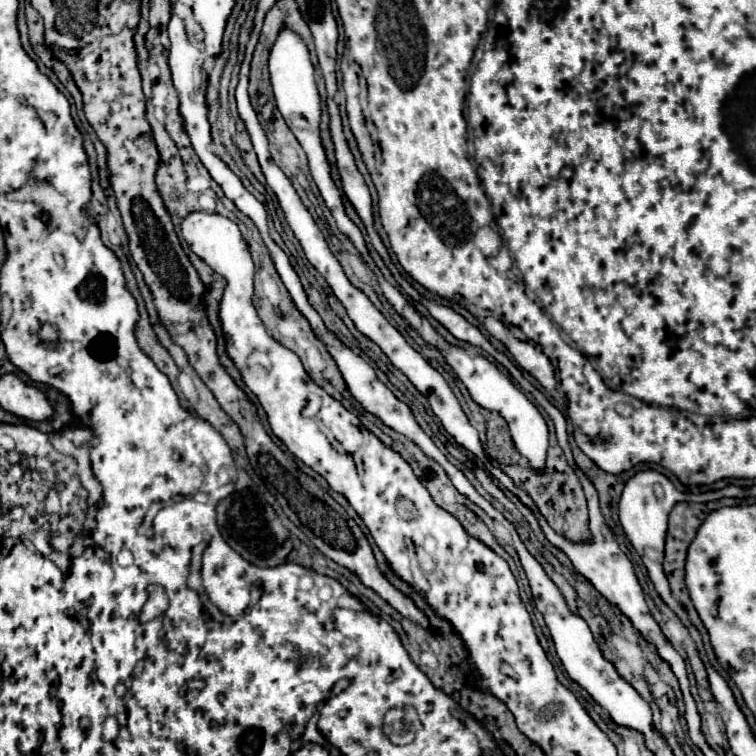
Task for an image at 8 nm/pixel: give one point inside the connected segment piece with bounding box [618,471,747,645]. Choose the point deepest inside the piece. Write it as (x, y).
(648, 498)

